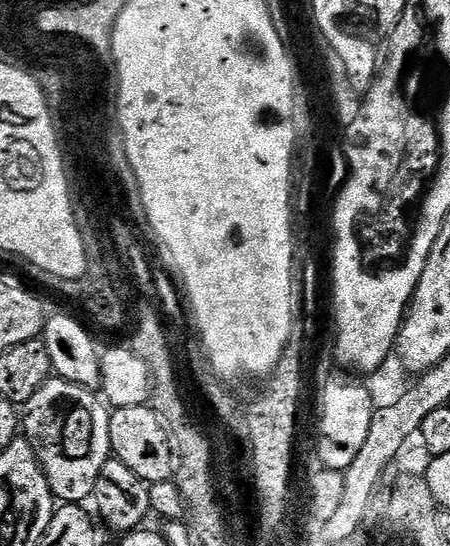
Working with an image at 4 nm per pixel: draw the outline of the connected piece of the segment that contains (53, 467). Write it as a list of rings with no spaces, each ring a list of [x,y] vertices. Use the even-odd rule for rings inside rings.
[[[54,375],[29,399],[21,417],[21,429],[32,445],[52,494],[63,503],[83,503],[94,494],[106,461],[113,457],[108,406],[90,389]]]

